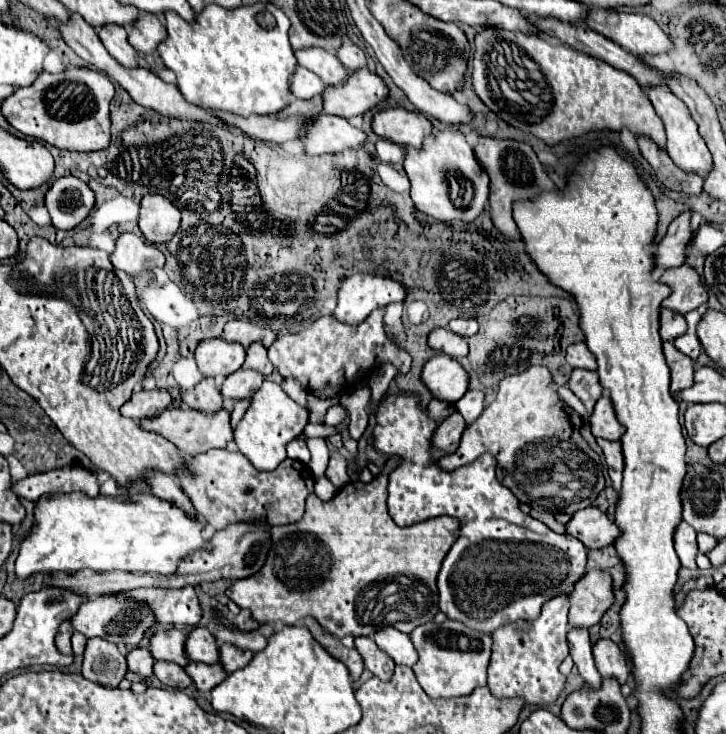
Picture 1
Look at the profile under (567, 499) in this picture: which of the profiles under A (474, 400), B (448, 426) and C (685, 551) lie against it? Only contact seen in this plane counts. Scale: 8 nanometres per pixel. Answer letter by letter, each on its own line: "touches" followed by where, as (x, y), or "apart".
A: touches (480, 414)
B: touches (460, 441)
C: apart

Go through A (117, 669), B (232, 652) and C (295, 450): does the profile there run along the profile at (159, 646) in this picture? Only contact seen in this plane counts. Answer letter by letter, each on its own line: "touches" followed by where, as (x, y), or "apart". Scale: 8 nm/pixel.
A: apart
B: apart
C: apart

